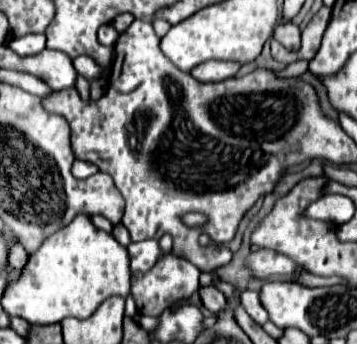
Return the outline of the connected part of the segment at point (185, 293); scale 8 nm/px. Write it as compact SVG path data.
M172 253L164 255L156 263L156 267L152 267L148 273L136 275L132 279L132 295L134 295L134 301L136 301L138 313L158 317L158 313L162 313L162 309L174 305L176 301L188 299L198 289L198 275L200 275L200 269L196 265L192 265L188 259L176 257Z

